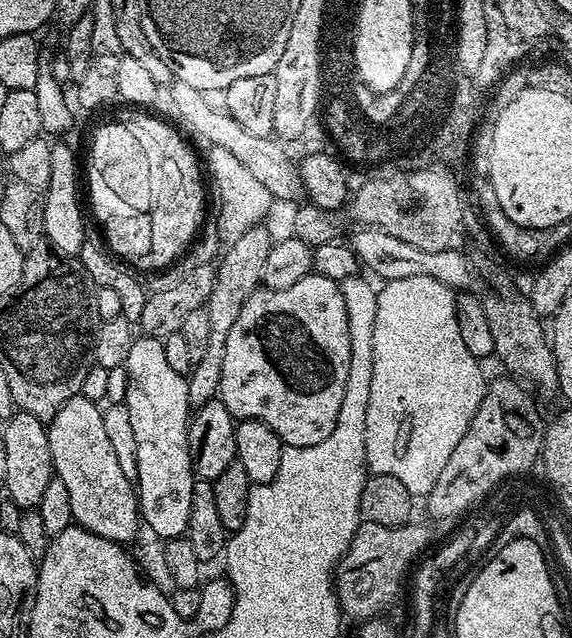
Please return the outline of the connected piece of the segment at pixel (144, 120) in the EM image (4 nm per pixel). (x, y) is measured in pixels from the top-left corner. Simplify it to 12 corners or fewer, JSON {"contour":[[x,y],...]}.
{"contour":[[169,123],[127,126],[151,173],[148,257],[164,269],[206,218],[203,167]]}

